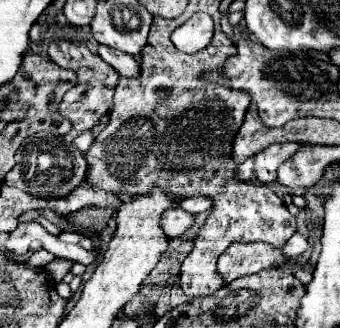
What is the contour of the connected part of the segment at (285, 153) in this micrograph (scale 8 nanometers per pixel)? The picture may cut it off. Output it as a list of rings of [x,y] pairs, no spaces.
[[[280,143],[280,145],[272,145],[272,147],[256,153],[256,163],[254,163],[256,179],[260,183],[274,183],[278,167],[286,159],[294,157],[294,153],[298,153],[302,147],[304,147],[302,143]]]

